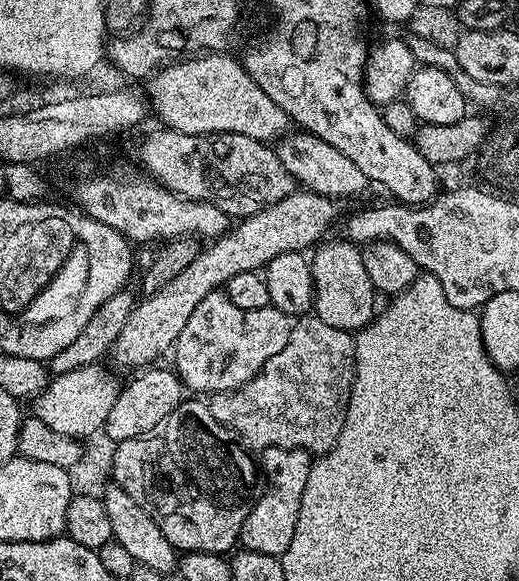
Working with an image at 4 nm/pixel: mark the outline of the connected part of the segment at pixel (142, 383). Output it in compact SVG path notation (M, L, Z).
M151 366L132 375L135 377L120 387L117 402L113 402L113 410L109 410L109 418L103 424L103 432L111 442L150 437L162 425L163 420L173 414L175 407L183 403L183 381L170 367L159 367Z

